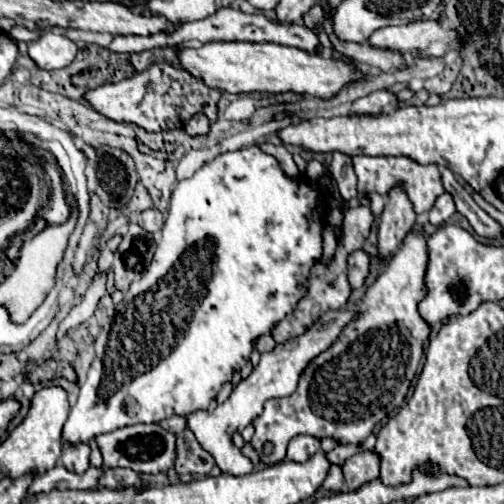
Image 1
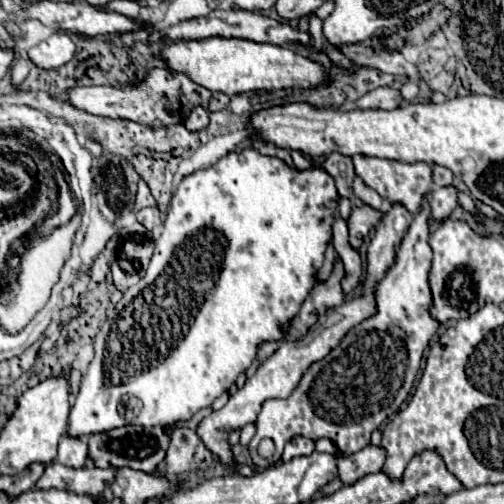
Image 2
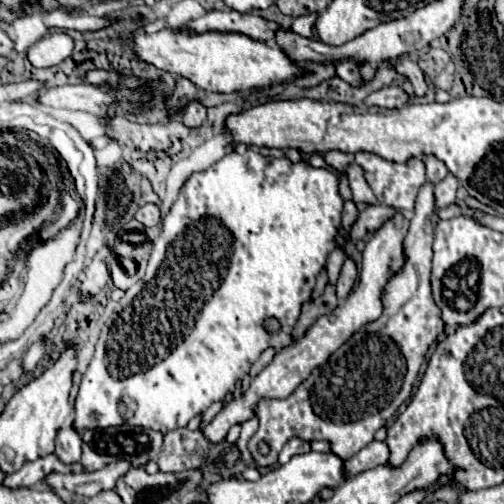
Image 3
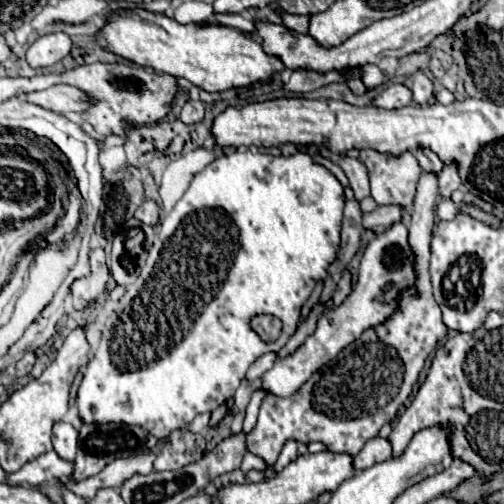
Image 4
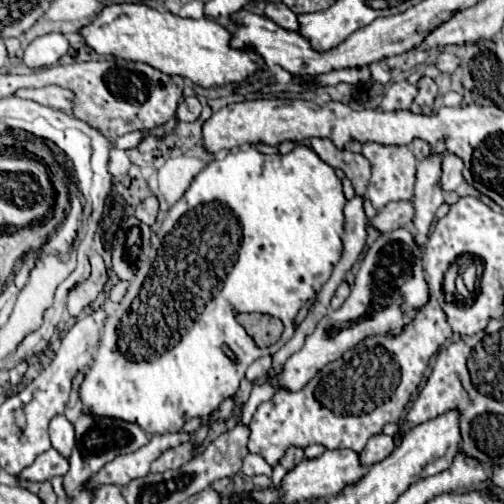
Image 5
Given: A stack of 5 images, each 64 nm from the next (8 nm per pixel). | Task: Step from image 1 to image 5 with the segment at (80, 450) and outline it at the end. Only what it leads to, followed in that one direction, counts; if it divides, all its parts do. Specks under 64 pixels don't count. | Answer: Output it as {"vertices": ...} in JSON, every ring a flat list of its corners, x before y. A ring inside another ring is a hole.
{"vertices":[[64,416,52,418,52,422,50,422,50,440,52,440,52,446,54,446,64,458,70,458,72,448,76,446,74,426,72,426]]}

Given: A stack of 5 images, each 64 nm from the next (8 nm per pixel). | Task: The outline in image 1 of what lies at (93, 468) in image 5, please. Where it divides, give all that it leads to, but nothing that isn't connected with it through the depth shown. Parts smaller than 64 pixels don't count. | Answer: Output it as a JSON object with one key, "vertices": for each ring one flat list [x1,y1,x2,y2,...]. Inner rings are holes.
{"vertices":[[134,424,124,426,108,434,96,436,96,442,104,456,104,468,130,468,144,474,160,474,174,466,176,462,176,436,158,424]]}

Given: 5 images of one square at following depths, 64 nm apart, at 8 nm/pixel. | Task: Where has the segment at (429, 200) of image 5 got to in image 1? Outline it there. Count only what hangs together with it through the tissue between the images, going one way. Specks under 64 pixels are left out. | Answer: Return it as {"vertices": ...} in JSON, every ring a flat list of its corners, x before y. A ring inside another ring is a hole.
{"vertices":[[412,230,386,270,368,286,356,308,358,318,348,322,338,340,310,362,300,376,296,392,264,404,264,412,252,422,256,432,250,442,256,450,262,450,266,442,274,446,272,454,264,456,262,462,282,462,288,442,300,434,316,438,330,436,340,444,358,444,372,434,374,426,382,422,388,412,402,404,416,376,424,340,430,336,430,326,420,318,416,308,426,294,426,262,426,240,420,230]]}

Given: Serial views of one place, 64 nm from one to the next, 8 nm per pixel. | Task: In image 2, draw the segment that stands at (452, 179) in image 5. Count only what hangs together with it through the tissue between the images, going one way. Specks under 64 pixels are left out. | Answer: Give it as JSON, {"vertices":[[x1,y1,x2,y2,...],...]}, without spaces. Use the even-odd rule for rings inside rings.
{"vertices":[[454,186,434,188,430,192,430,214,432,214,432,220,436,220,436,222,446,220,456,206,458,206,458,198,456,198,456,188]]}

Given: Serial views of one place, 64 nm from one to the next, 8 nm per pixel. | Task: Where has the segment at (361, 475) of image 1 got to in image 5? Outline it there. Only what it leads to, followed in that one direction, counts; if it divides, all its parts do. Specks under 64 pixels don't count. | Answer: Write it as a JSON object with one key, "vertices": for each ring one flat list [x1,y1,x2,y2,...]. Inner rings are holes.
{"vertices":[[376,434,368,440,366,448,360,452,360,464,362,466,372,466,376,462,382,462,384,458,388,458,394,450,394,440,392,436,386,434]]}

